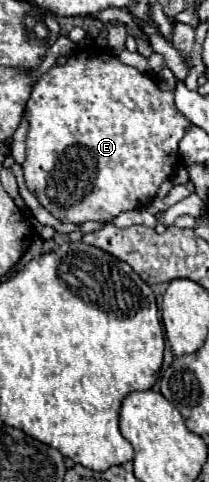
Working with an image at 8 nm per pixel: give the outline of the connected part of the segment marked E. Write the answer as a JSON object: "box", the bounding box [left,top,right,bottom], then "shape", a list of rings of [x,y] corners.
{"box":[23,51,191,223],"shape":[[[79,51],[79,53],[71,55],[65,65],[53,65],[35,83],[33,93],[31,93],[31,97],[27,101],[27,107],[25,107],[25,115],[27,115],[27,121],[29,121],[29,131],[27,131],[27,141],[25,141],[25,145],[27,145],[25,155],[27,157],[25,157],[25,163],[23,163],[23,173],[25,173],[27,189],[31,193],[35,193],[35,197],[41,203],[41,207],[45,207],[53,217],[63,219],[63,223],[67,223],[67,221],[71,221],[71,223],[85,223],[85,221],[109,223],[121,211],[147,207],[151,203],[151,199],[155,197],[159,185],[163,181],[167,181],[167,179],[173,179],[173,173],[181,165],[181,159],[179,159],[179,141],[185,137],[185,133],[187,133],[187,129],[191,125],[187,121],[187,117],[173,105],[173,91],[161,89],[157,77],[153,77],[153,75],[147,77],[139,69],[121,63],[109,51]]]}

